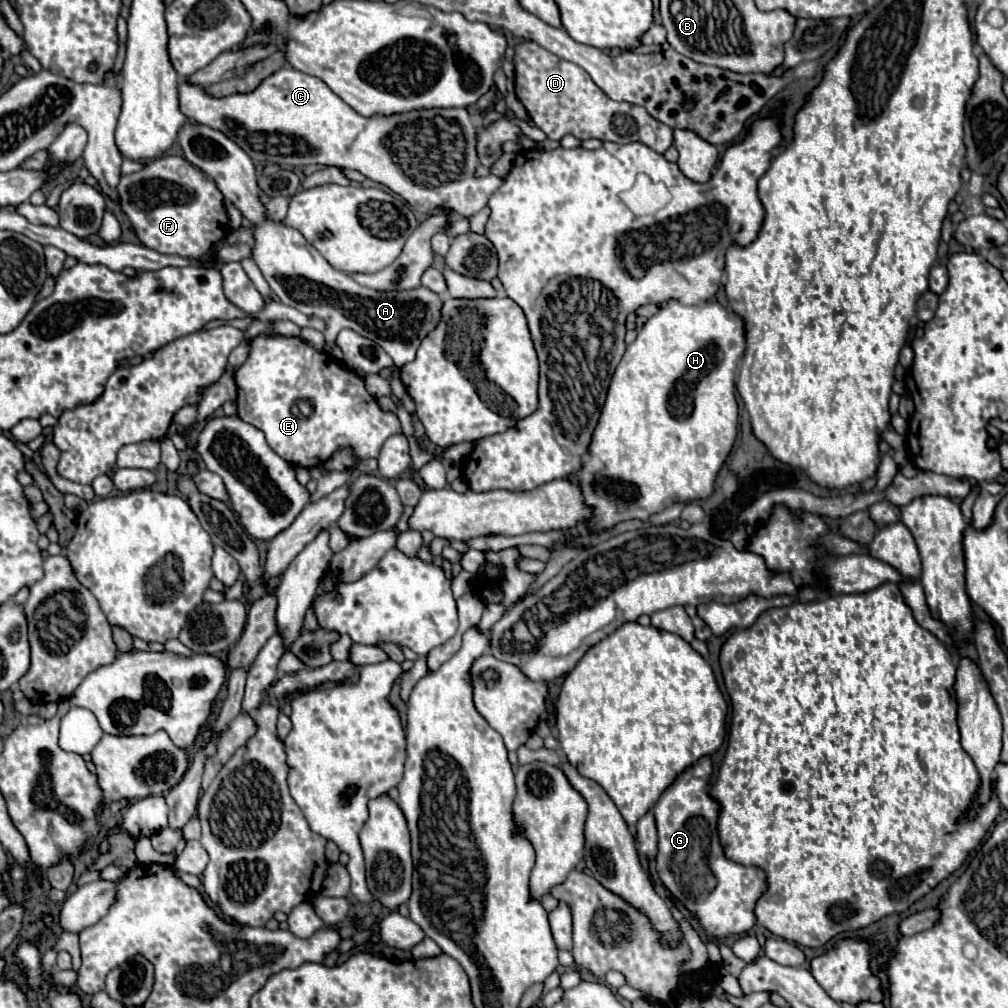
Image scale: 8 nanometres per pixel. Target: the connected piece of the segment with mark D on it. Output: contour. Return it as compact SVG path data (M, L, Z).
M523 41L515 47L517 55L513 59L515 65L515 93L523 107L527 109L533 123L555 141L561 141L565 135L573 135L579 141L583 139L599 139L613 143L633 143L639 141L637 131L649 125L657 141L653 149L657 153L665 153L673 145L673 129L655 121L643 107L631 103L611 101L587 75L579 65L565 61L541 45L533 41Z

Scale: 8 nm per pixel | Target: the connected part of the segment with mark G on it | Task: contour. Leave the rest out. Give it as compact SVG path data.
M703 757L661 795L653 807L659 851L657 877L675 903L683 905L699 921L709 939L745 935L755 927L757 899L767 891L767 875L759 867L745 867L725 857L717 837L719 803L709 795L711 761Z

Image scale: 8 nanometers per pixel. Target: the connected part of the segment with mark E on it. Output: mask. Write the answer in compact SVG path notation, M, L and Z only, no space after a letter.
M257 337L251 343L247 361L237 369L237 411L239 417L261 429L267 437L267 445L285 461L299 463L303 467L321 467L333 453L351 447L357 459L377 459L381 447L389 435L401 435L401 423L395 413L383 411L375 397L363 395L365 381L353 369L341 367L343 361L331 359L333 355L321 353L299 337Z

